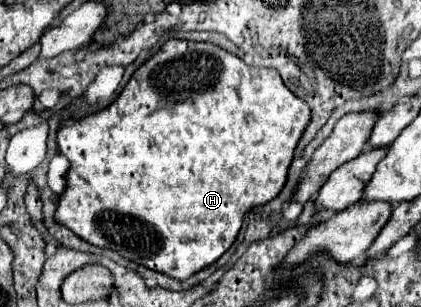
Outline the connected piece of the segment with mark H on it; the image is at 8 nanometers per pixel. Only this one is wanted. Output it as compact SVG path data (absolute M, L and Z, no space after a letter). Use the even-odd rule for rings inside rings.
M167 40L157 54L153 54L145 64L141 64L127 86L121 90L121 94L105 108L95 114L87 114L81 120L63 120L57 130L57 146L59 152L69 160L69 170L65 174L67 186L59 196L55 220L57 224L69 228L73 234L83 238L85 242L109 248L123 258L143 264L151 270L157 270L161 274L167 274L177 280L187 280L195 272L203 270L205 266L213 264L217 258L221 258L229 246L235 242L237 232L241 228L243 216L269 200L273 200L279 190L285 184L287 168L291 164L291 156L295 152L295 144L299 142L299 136L303 134L303 128L309 120L309 106L305 100L295 96L281 80L279 72L273 68L255 68L245 64L239 56L211 44L211 42L191 42L191 40Z

